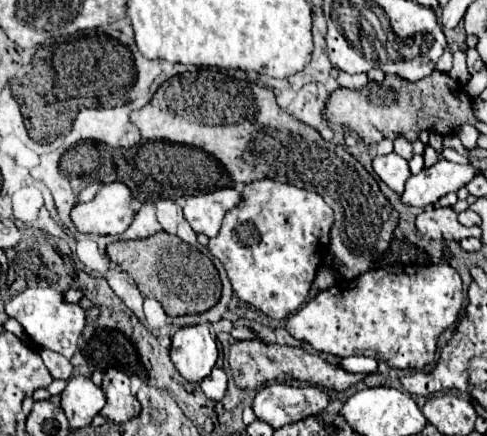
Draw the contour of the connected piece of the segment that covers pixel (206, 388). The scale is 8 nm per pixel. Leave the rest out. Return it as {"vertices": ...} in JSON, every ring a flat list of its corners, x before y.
{"vertices":[[213,368,211,376,207,376,203,382,201,382,201,390,205,392,207,398,211,400,221,400,225,396,225,390,227,390,227,374,221,370,221,368]]}

